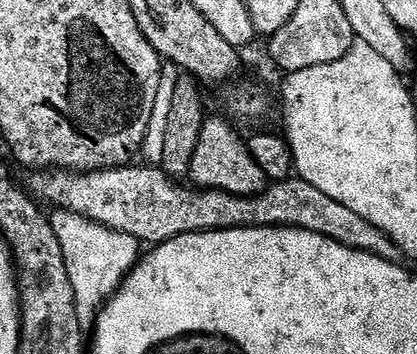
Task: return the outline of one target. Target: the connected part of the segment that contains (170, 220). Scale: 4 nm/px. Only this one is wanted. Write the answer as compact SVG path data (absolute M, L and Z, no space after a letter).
M129 164L116 166L113 170L90 170L76 173L71 170L54 170L45 174L36 172L31 175L32 179L28 184L26 183L26 186L33 195L40 196L40 193L44 193L45 200L50 204L49 207L78 212L118 232L134 236L141 244L159 244L174 236L211 230L233 230L233 228L247 226L296 226L299 230L309 230L326 236L351 250L370 252L374 256L386 259L387 262L397 261L396 245L388 236L366 220L362 220L358 212L346 208L343 204L338 204L338 200L330 200L326 192L318 192L314 184L306 184L306 180L302 180L299 176L287 178L284 182L273 182L262 194L239 198L237 194L221 190L205 190L193 188L191 185L180 186L184 184L177 184L155 165L144 164L141 167L139 170L136 164Z

